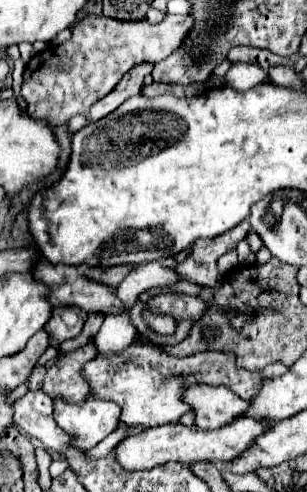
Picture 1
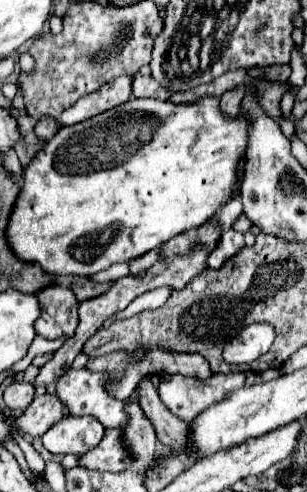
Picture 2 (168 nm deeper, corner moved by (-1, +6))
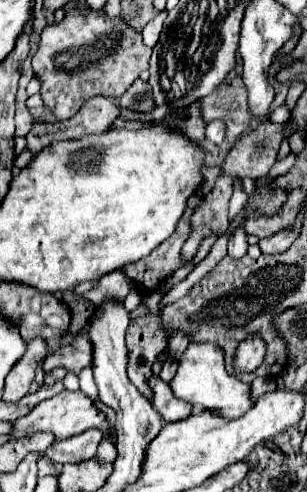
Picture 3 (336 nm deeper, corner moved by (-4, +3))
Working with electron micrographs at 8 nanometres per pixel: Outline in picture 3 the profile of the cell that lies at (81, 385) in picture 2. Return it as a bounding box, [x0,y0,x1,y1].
[10,391,106,439]

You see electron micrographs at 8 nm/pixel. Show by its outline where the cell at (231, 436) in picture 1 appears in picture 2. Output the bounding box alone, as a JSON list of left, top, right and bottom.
[79,428,129,472]

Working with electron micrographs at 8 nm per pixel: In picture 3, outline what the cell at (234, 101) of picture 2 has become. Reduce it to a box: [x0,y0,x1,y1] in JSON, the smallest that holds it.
[205,120,226,145]

